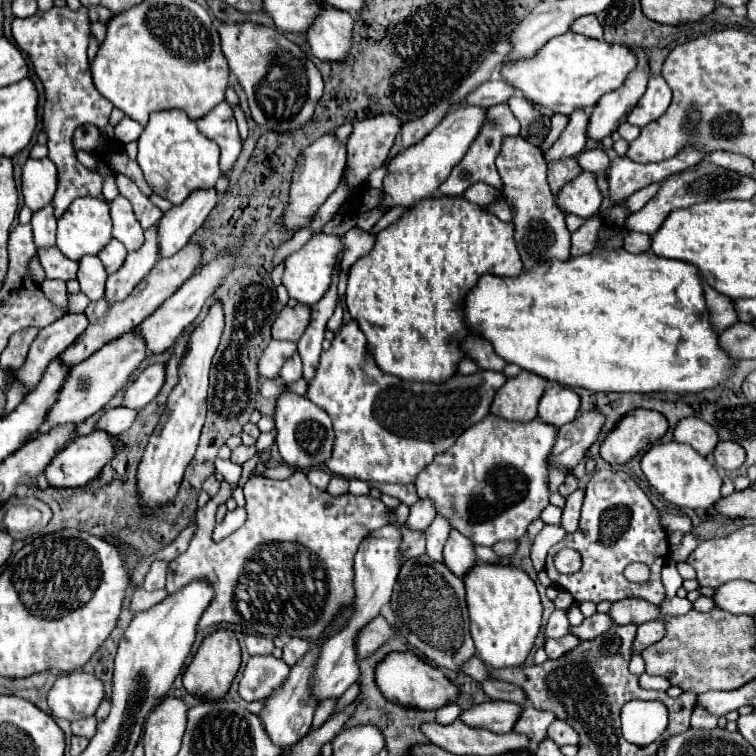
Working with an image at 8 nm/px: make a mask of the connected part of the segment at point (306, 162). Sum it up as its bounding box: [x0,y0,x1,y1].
[282,135,346,233]

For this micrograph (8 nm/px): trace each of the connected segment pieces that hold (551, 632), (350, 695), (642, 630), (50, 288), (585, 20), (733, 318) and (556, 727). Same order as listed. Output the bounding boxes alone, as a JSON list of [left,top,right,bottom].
[[546,609,570,637],[332,681,360,714],[632,619,666,655],[40,279,68,313],[570,15,602,39],[704,283,740,333],[548,719,578,747]]

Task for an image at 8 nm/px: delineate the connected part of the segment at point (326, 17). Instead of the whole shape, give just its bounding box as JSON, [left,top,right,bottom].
[306,3,352,61]

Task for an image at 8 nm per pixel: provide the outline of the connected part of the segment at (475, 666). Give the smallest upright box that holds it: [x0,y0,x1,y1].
[464,659,492,681]

